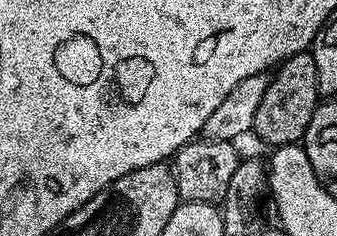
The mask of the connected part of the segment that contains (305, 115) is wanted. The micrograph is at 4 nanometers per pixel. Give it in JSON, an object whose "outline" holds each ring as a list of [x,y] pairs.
{"outline":[[[312,52],[296,53],[293,57],[285,58],[270,76],[267,95],[263,95],[259,103],[259,111],[255,111],[252,132],[258,133],[269,147],[300,142],[318,104],[317,72]]]}

